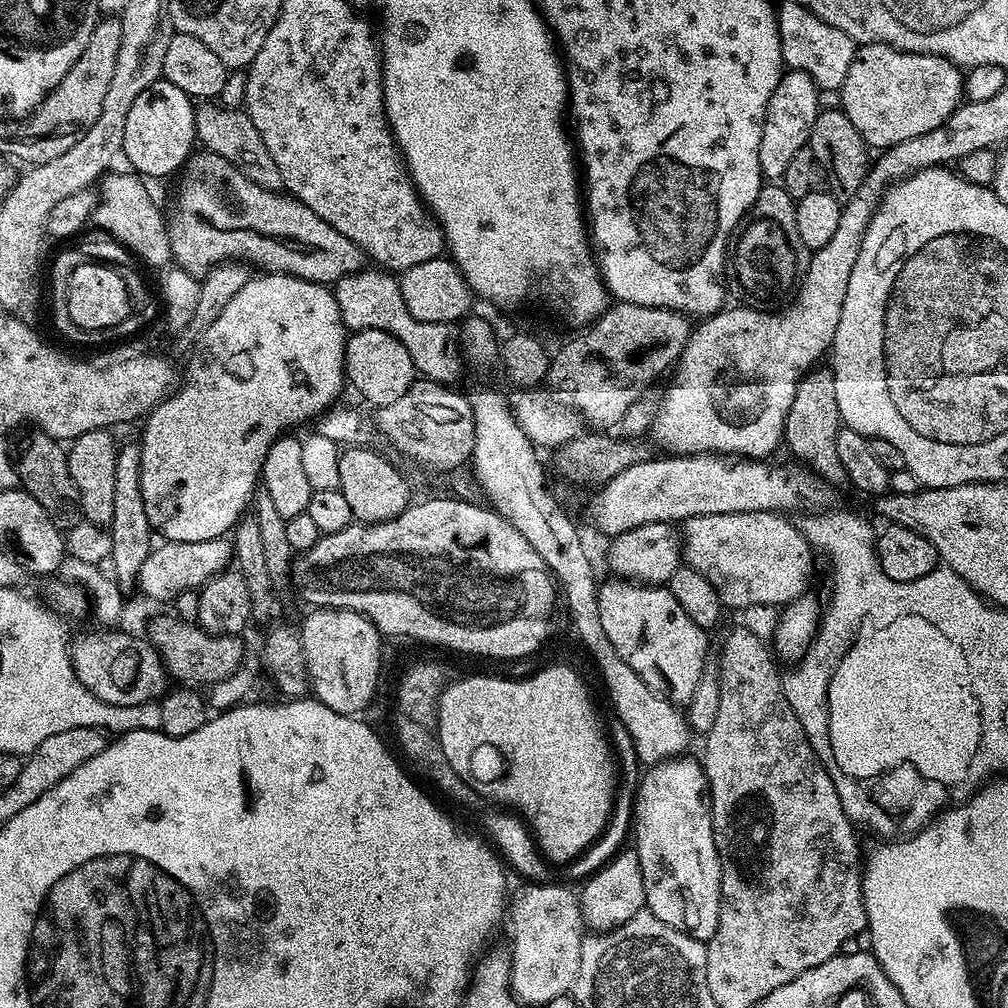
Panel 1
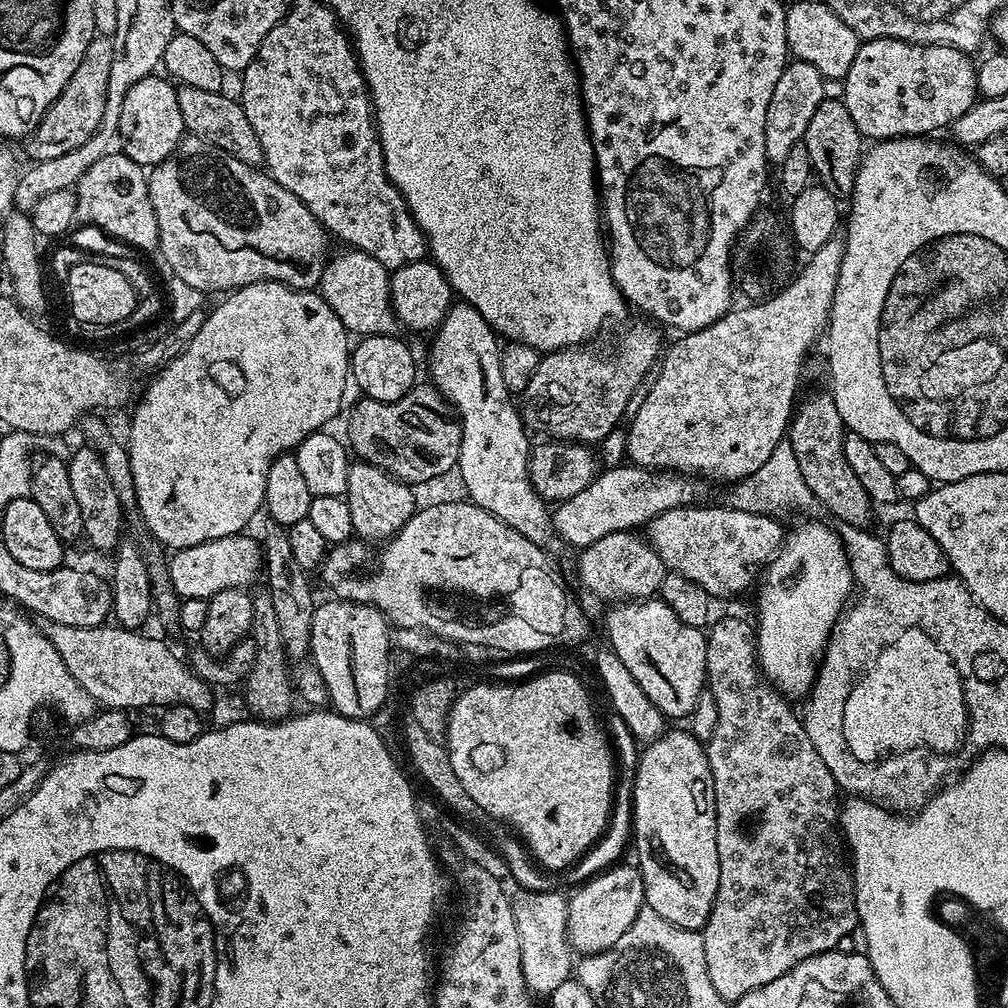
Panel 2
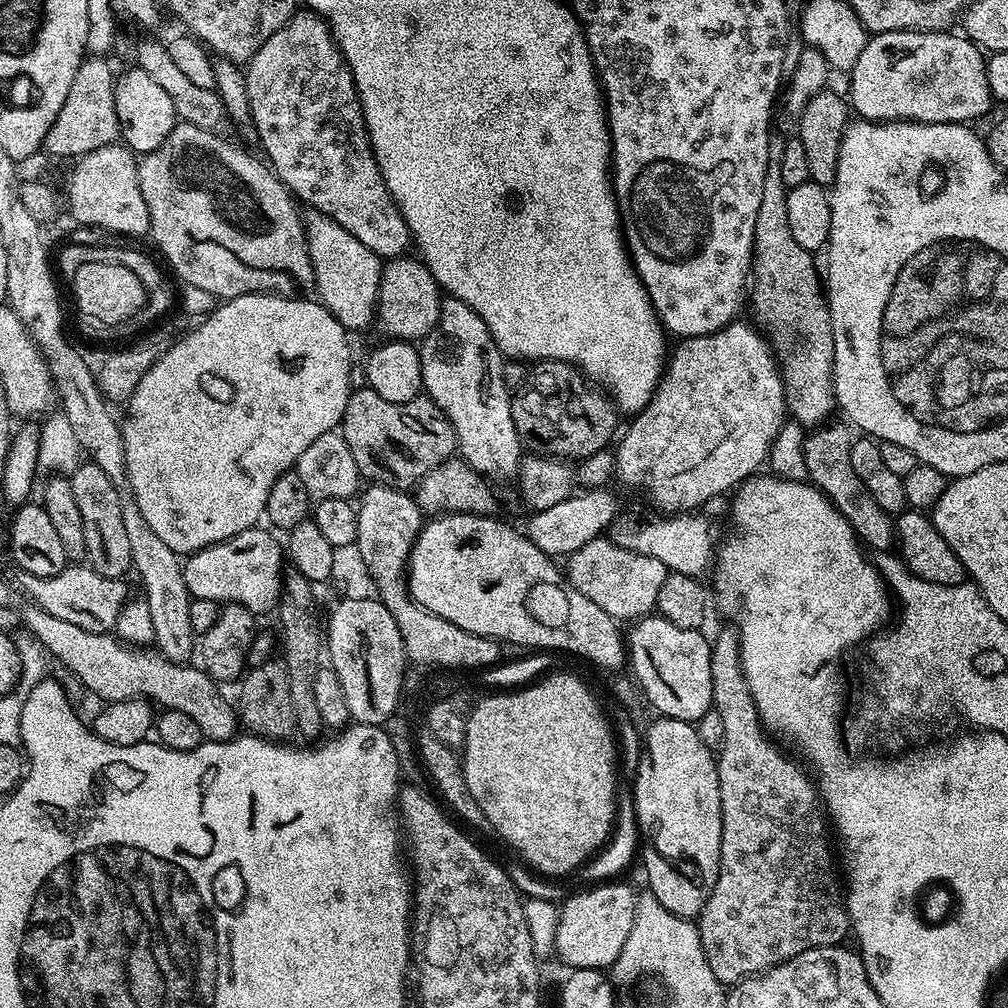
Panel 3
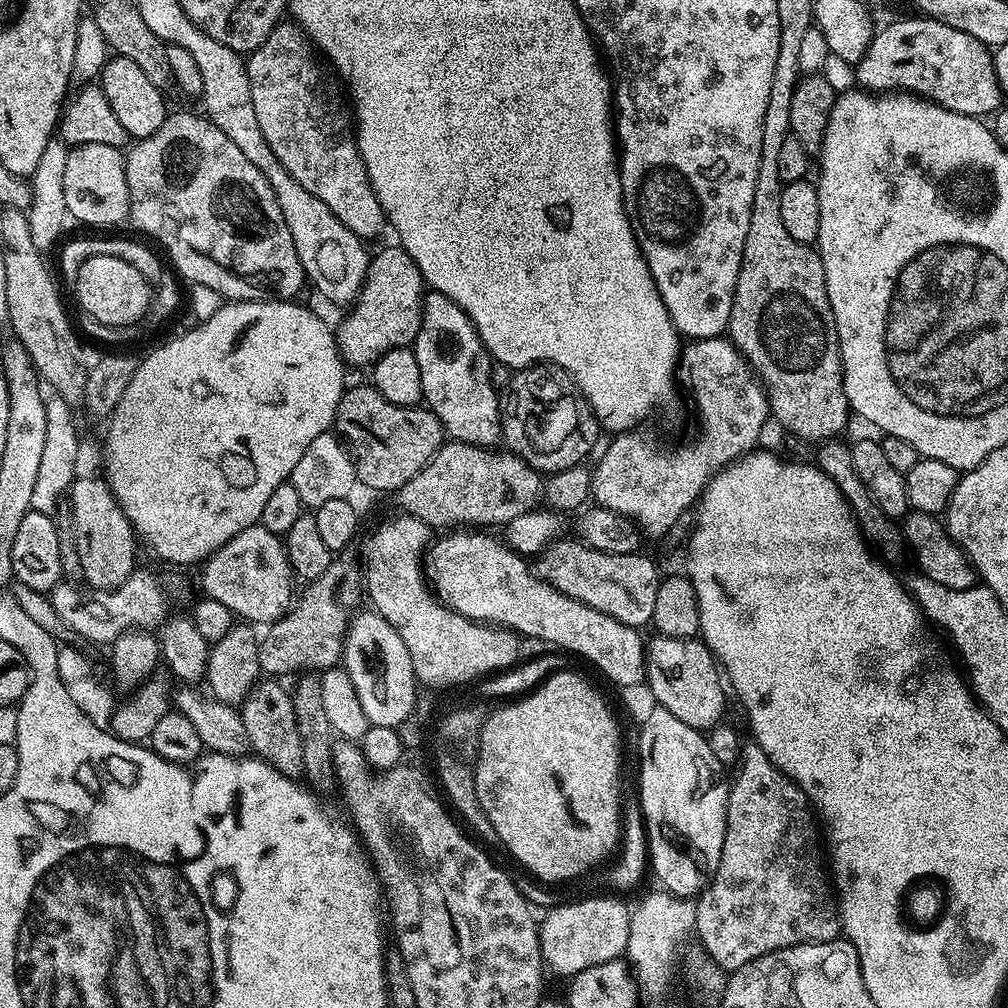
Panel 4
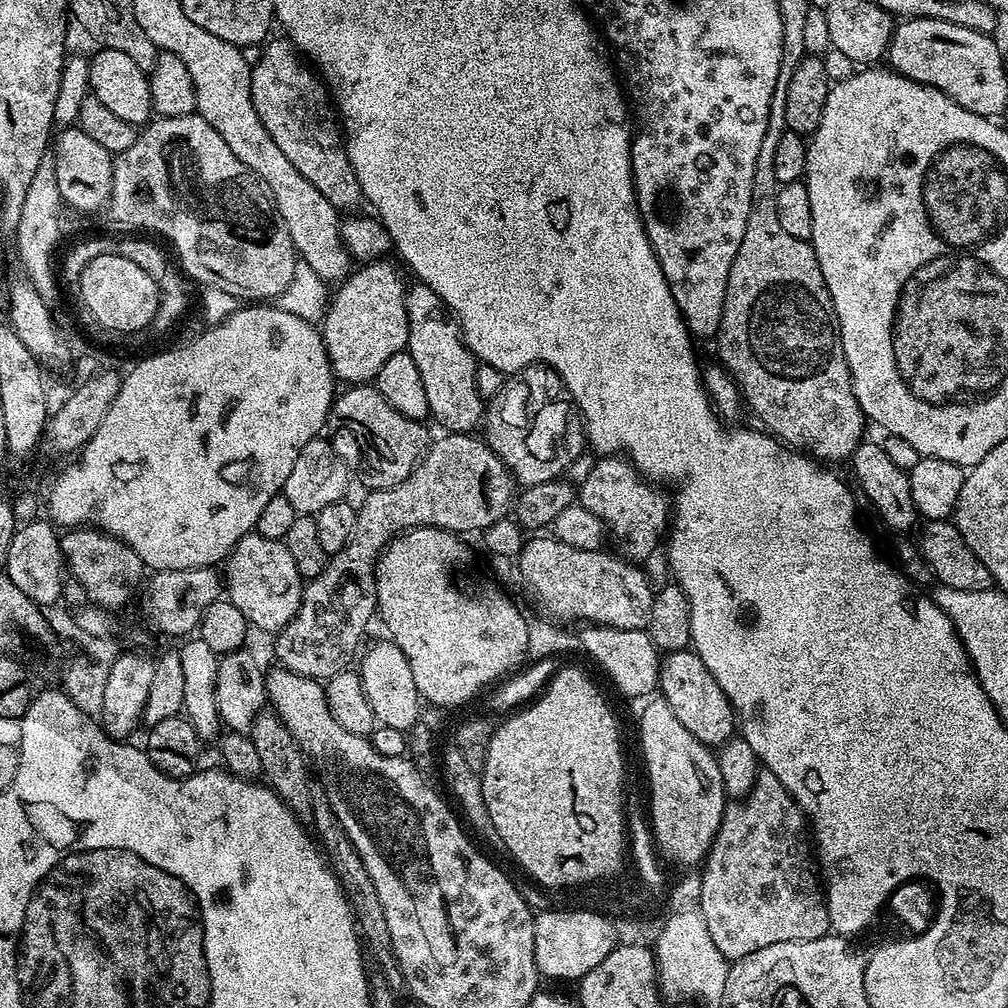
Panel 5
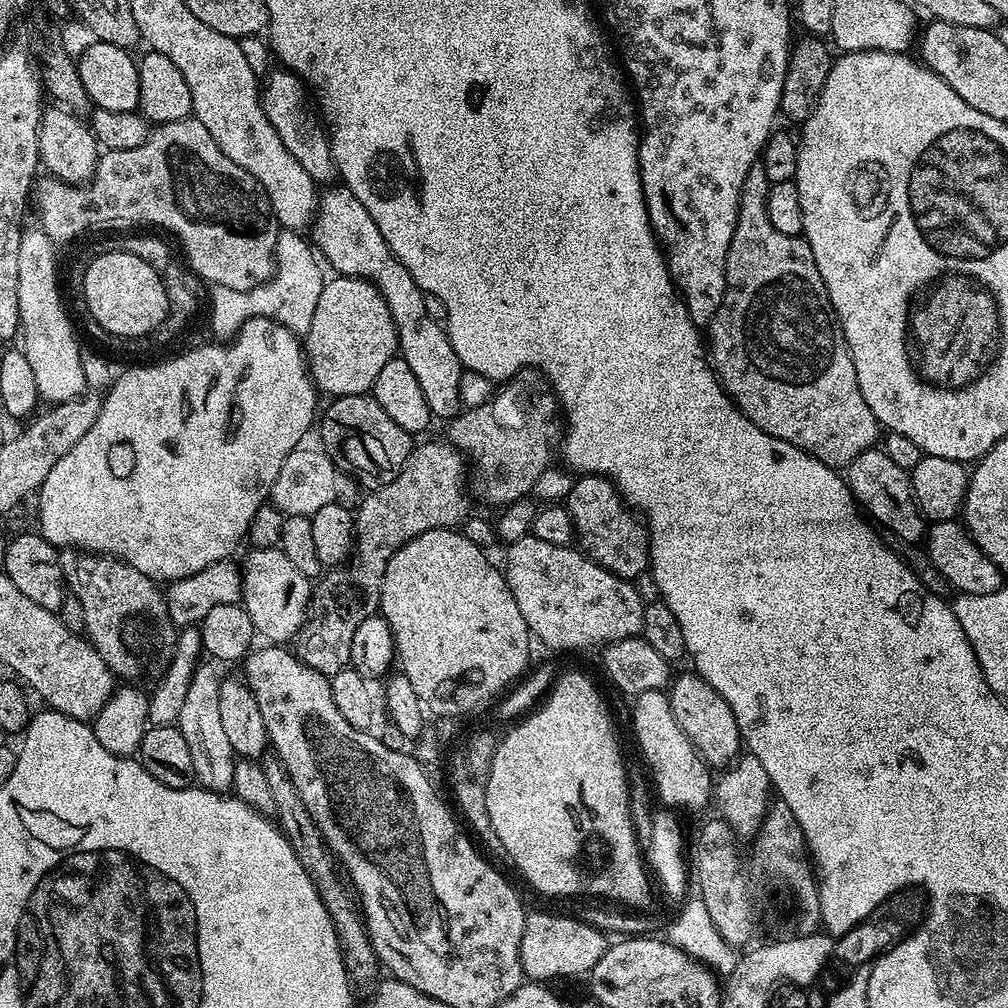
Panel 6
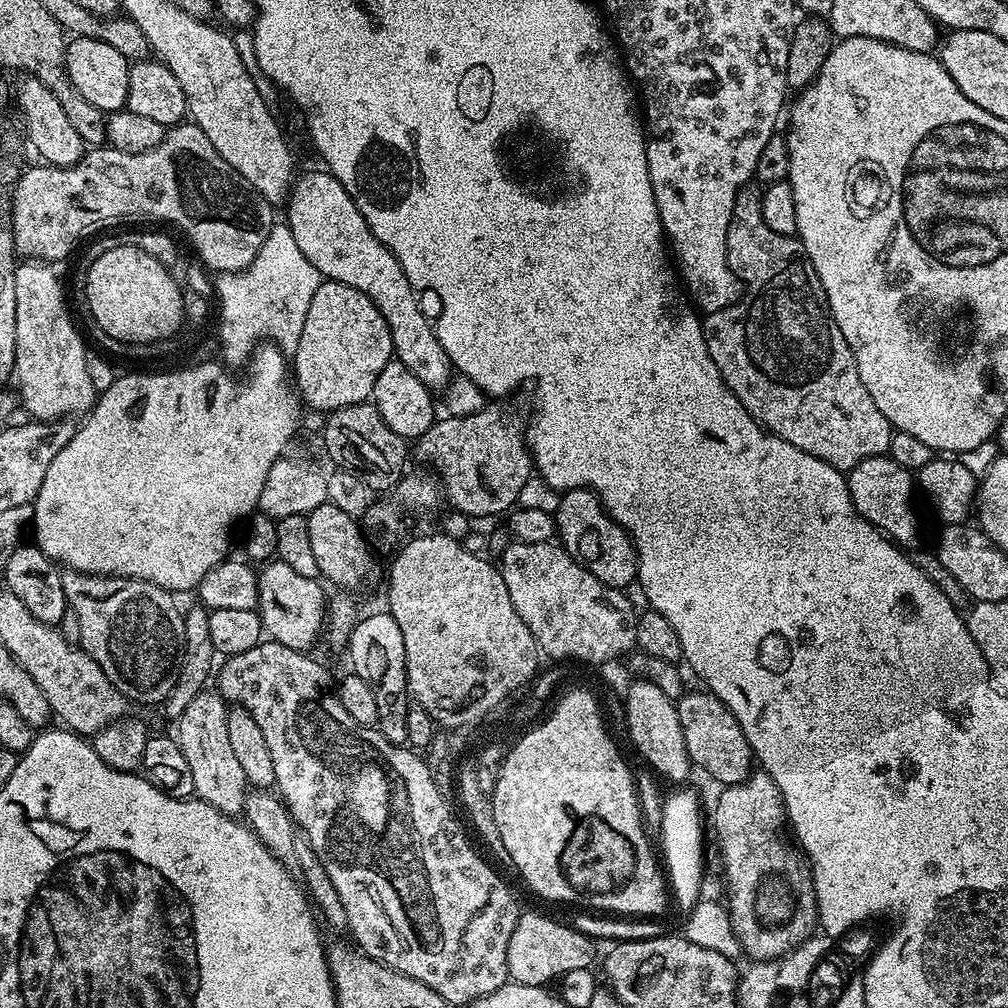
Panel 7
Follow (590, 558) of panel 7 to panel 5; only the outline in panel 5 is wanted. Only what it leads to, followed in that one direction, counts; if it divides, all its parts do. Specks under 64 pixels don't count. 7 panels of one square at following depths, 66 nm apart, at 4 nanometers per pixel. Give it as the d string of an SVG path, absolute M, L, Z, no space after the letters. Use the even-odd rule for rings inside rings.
M613 454L597 459L586 482L579 484L578 503L604 523L607 535L616 539L615 551L623 559L644 562L640 560L646 559L659 544L661 547L670 522L669 497L659 491L663 492L645 480L627 459Z

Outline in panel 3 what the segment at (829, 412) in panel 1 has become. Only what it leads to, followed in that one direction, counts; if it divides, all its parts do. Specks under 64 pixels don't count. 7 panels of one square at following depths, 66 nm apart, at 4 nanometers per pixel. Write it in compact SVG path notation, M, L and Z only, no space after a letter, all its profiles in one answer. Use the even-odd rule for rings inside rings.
M828 422L814 428L804 439L803 460L806 462L807 479L815 485L851 524L860 542L876 552L889 551L895 545L895 519L883 510L870 495L870 490L851 465L850 450L853 435L842 424Z

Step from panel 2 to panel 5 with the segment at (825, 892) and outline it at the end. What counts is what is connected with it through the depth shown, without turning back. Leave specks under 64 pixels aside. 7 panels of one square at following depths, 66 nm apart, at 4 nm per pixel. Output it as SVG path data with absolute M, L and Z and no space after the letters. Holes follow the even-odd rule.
M770 771L757 772L751 792L725 807L700 876L702 892L698 909L714 944L729 962L754 954L762 946L774 946L774 942L798 942L829 935L828 901L824 898L822 876L814 859L809 821L786 786Z

